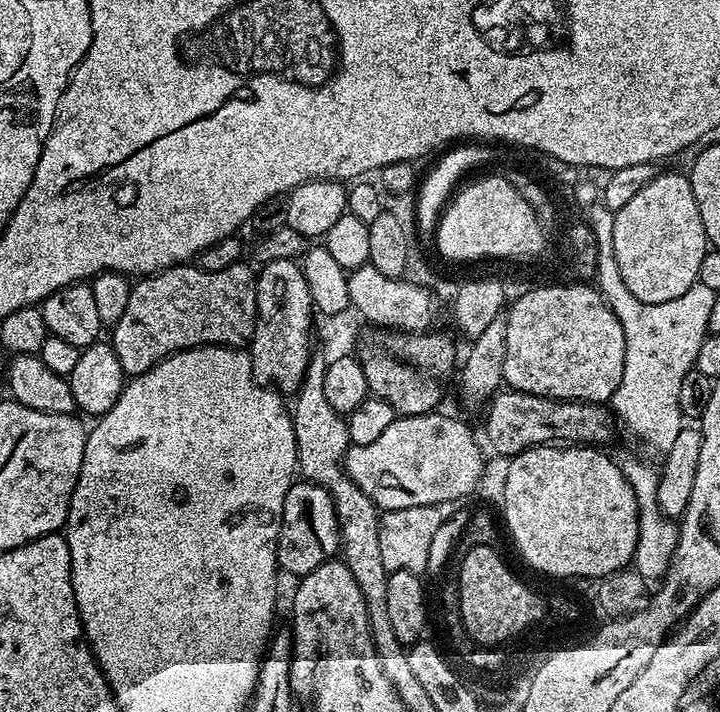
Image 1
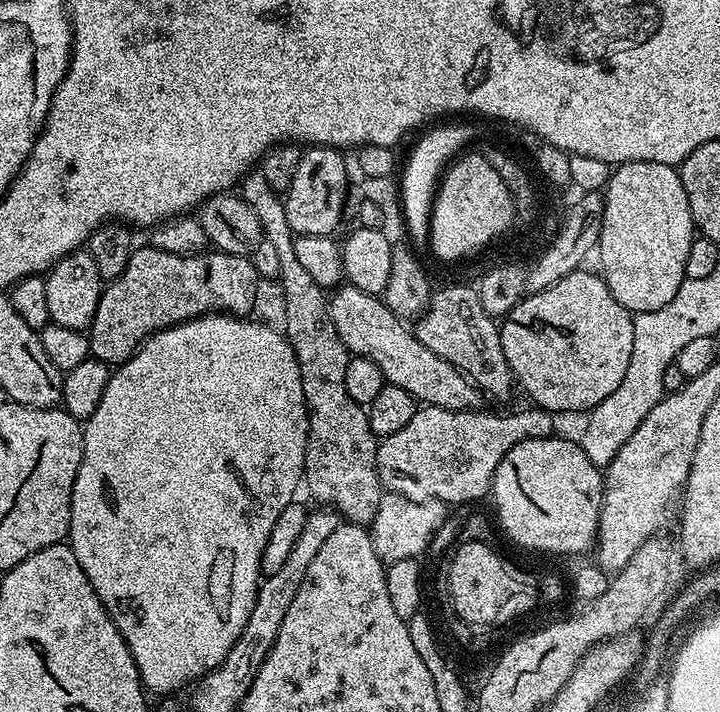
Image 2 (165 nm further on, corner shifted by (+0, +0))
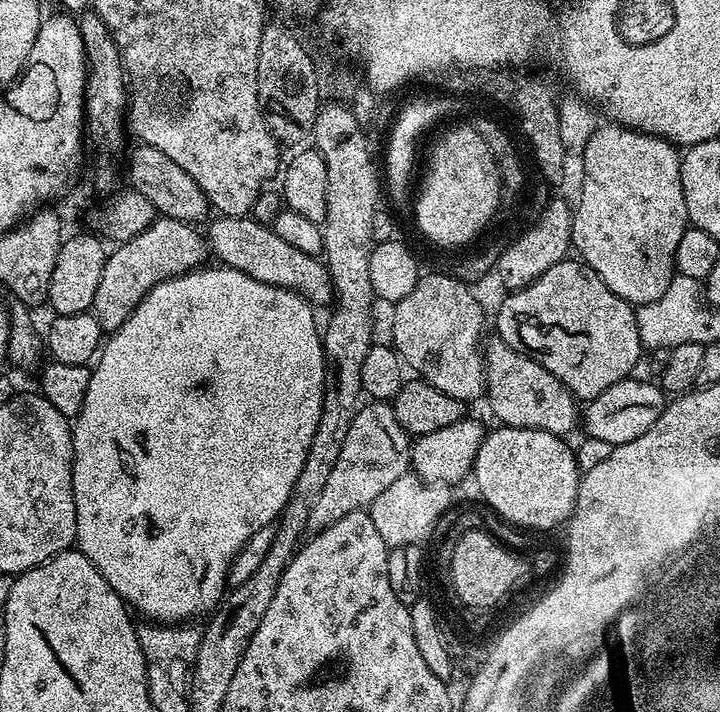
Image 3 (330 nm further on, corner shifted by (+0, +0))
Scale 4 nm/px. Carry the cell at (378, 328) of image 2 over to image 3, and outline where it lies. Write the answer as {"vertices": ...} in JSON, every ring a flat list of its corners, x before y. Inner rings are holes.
{"vertices":[[217,215,215,219,206,231,206,239,211,255,217,256,221,265,244,272,263,284,291,288,313,306,333,303,332,280,328,277,327,267,317,257,302,254,302,250,290,246,290,242,282,242,271,226,260,224,248,216]]}

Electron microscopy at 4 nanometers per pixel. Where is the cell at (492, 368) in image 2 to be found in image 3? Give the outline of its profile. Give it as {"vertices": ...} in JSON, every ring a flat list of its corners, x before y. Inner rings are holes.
{"vertices":[[497,336,487,339,483,358,486,369,486,398,489,398,490,408,503,427,542,429,558,437,569,435,568,432,575,424,577,427,580,410,576,398,544,366,510,348]]}

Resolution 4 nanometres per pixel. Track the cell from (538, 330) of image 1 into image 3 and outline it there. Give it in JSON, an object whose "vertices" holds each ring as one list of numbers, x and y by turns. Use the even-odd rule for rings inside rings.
{"vertices":[[576,258,550,266,534,283,512,292,502,302,494,324,497,337,544,366,580,402,598,398,614,382,629,379,642,353,636,308,618,298]]}

